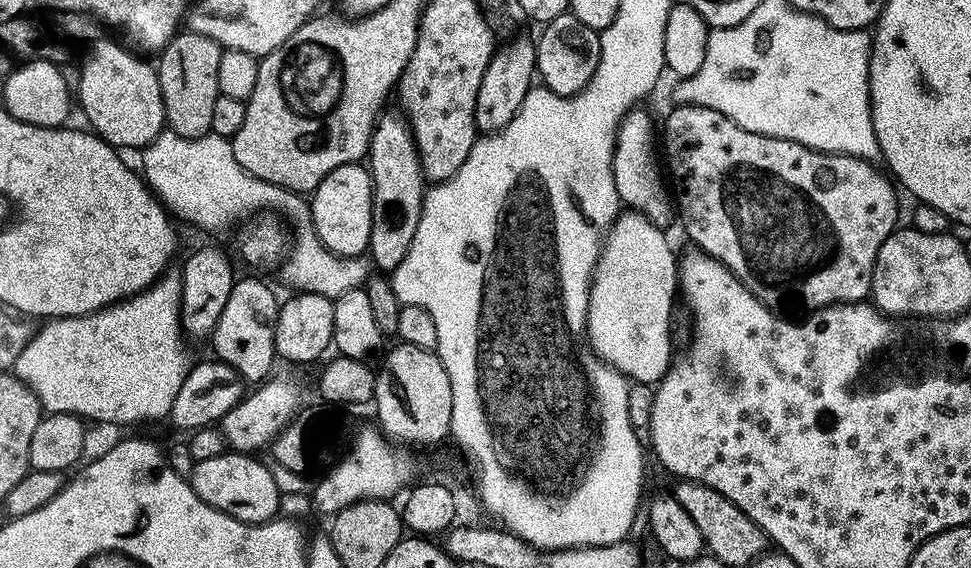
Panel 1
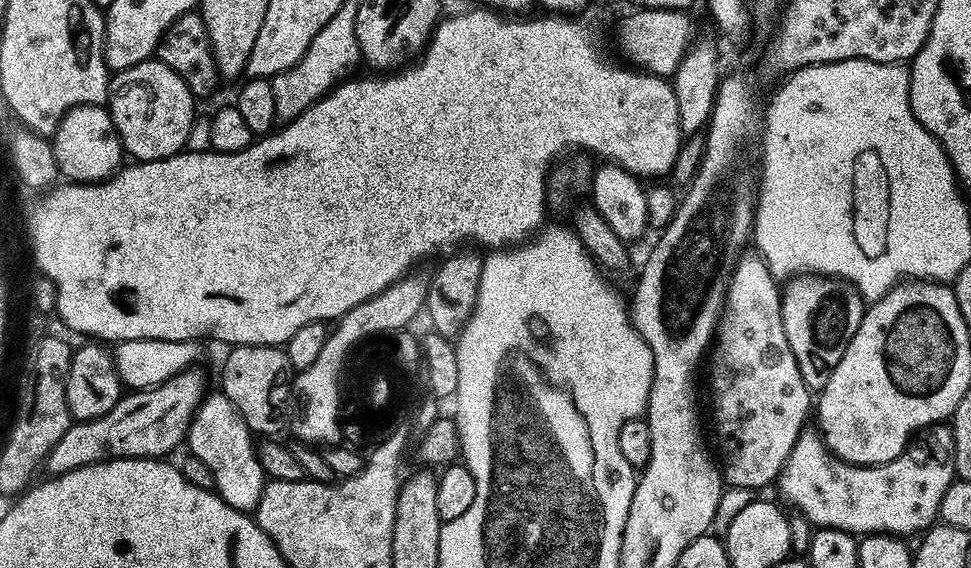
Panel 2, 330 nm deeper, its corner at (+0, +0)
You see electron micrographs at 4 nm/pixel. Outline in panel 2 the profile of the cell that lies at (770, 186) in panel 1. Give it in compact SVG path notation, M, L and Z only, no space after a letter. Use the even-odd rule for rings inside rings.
M799 274L783 285L780 293L782 326L786 326L786 342L794 350L798 370L810 390L819 390L830 382L830 374L850 338L858 330L866 311L866 301L849 280L819 274Z

